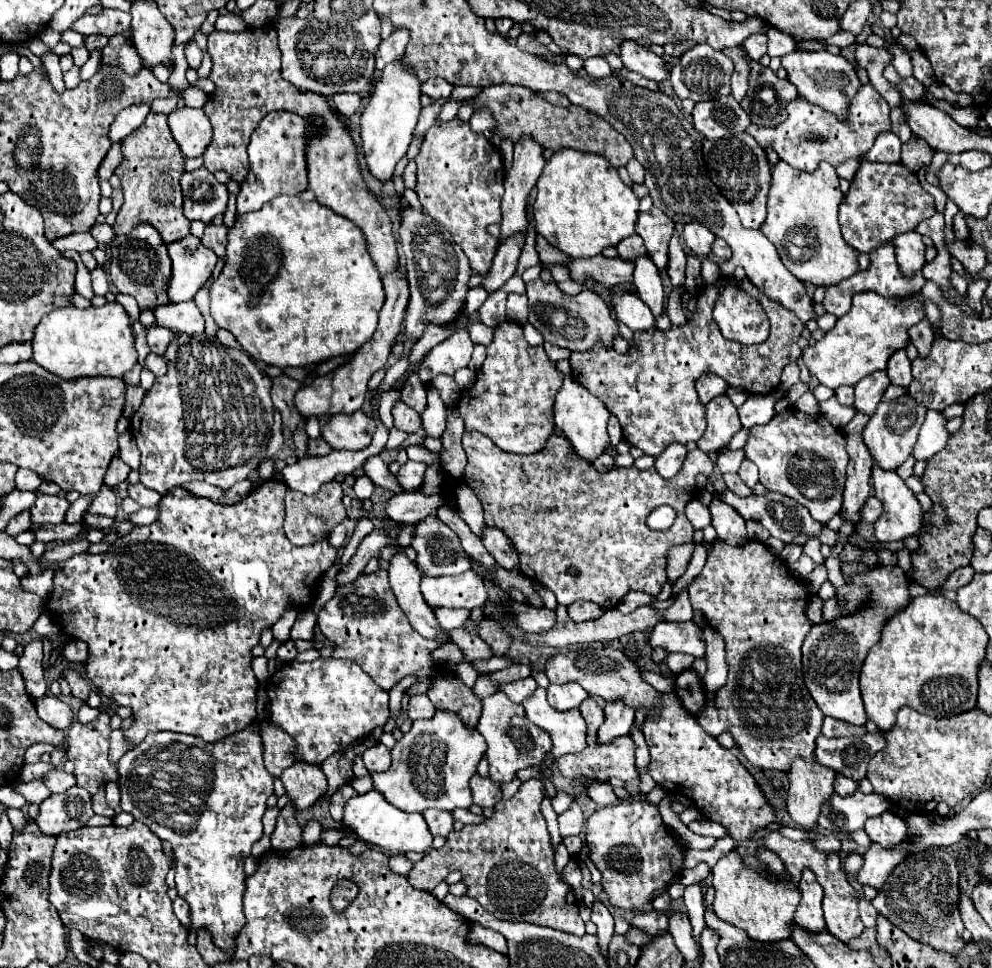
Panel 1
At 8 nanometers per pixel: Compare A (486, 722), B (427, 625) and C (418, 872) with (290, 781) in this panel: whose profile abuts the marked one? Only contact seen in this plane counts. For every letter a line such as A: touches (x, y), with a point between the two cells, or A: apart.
A: apart
B: apart
C: apart

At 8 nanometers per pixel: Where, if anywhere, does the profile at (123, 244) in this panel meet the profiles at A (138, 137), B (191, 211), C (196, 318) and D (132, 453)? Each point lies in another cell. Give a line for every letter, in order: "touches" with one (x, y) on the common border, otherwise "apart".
A: touches (149, 224)
B: apart
C: touches (161, 305)
D: apart

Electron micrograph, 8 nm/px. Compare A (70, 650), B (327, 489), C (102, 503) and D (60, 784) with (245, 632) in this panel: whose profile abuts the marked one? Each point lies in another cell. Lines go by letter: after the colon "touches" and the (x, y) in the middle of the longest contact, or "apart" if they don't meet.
A: touches (87, 646)
B: touches (284, 530)
C: apart
D: apart

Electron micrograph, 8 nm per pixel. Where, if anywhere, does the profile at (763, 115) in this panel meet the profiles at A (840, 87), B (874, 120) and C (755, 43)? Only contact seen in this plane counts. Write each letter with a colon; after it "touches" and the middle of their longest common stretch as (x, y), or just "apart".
A: touches (795, 86)
B: touches (781, 123)
C: touches (752, 58)

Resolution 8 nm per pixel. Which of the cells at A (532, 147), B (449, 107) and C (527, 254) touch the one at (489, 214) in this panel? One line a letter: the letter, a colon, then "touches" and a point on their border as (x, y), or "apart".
A: touches (502, 196)
B: touches (446, 120)
C: apart

